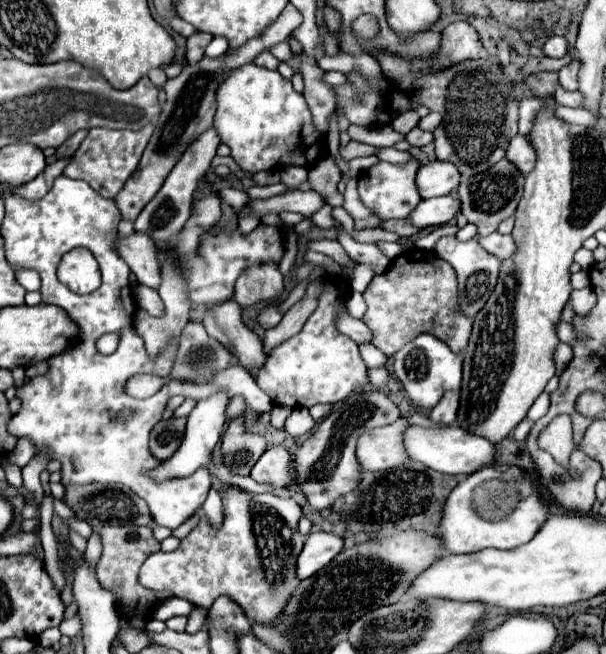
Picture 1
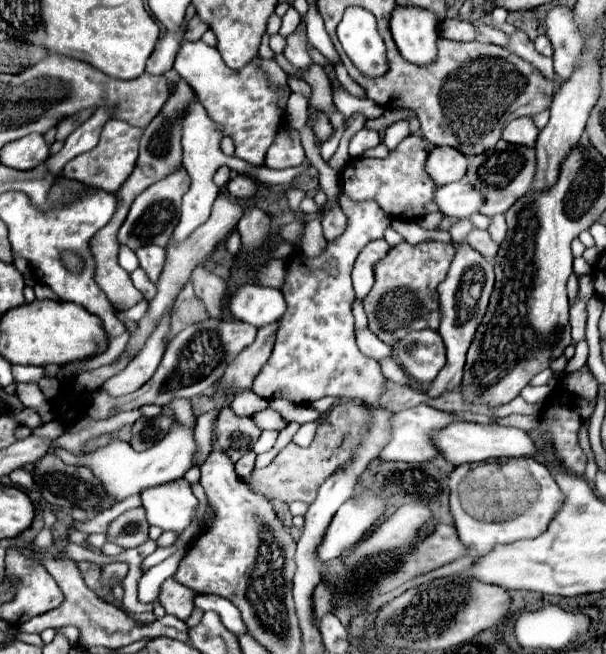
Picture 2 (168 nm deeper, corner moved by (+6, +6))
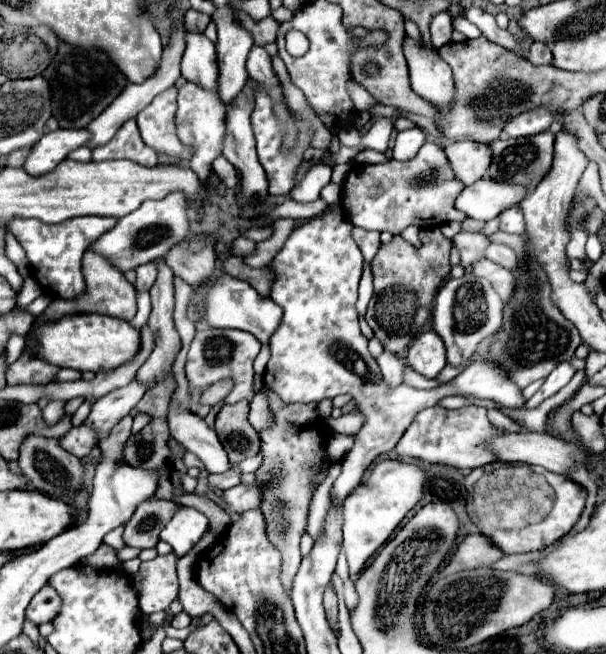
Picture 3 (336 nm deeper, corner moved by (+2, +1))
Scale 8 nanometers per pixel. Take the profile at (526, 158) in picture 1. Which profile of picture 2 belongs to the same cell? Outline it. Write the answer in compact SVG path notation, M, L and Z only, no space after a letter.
M518 117L502 131L502 139L514 145L534 145L538 137L538 129L532 117Z

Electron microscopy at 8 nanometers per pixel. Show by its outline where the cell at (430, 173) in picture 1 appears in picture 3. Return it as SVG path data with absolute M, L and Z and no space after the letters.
M452 142L444 146L450 168L462 184L472 184L486 176L490 166L490 146L478 142Z

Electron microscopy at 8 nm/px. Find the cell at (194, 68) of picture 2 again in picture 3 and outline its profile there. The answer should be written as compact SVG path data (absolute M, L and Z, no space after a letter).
M186 34L186 52L182 56L182 76L204 90L218 92L216 48L204 34Z

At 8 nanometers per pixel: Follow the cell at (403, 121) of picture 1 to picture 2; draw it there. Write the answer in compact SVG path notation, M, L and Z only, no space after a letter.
M396 121L392 123L388 129L386 129L386 135L384 135L384 145L394 151L398 143L402 143L406 137L410 135L410 129L408 129L408 121Z

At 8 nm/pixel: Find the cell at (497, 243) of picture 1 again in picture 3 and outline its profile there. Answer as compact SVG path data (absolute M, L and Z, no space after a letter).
M458 232L452 242L456 244L456 248L460 250L460 256L462 256L462 266L468 268L470 264L478 262L484 258L484 252L490 244L490 240L484 236L484 234L470 234L470 232Z

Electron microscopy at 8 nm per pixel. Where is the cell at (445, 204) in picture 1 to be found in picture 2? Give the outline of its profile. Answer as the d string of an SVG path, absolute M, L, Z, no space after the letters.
M464 181L442 185L436 191L434 199L444 215L458 217L458 219L470 217L472 213L480 211L484 203L482 193L478 193L478 189L474 189L470 183L464 183Z

